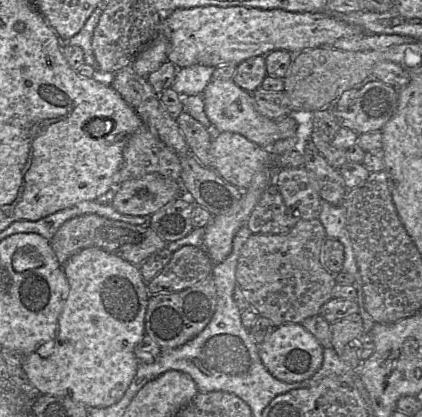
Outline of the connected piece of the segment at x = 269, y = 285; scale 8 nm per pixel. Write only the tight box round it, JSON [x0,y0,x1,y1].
[236,219,337,327]

